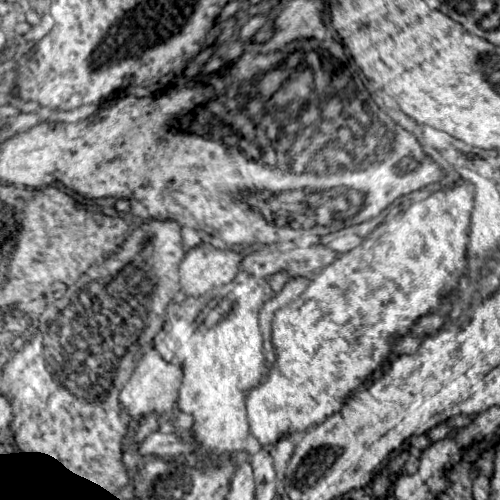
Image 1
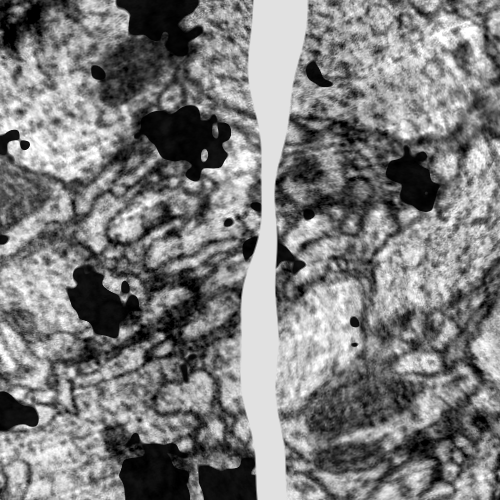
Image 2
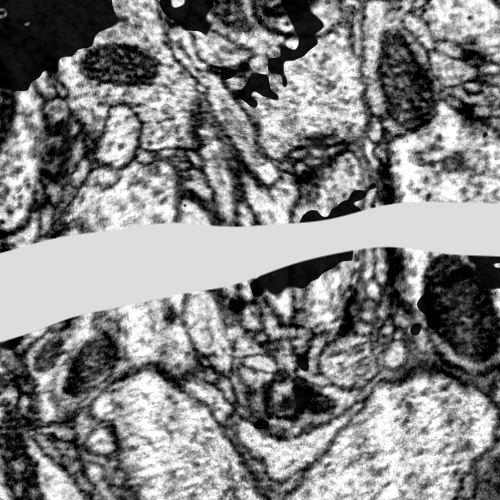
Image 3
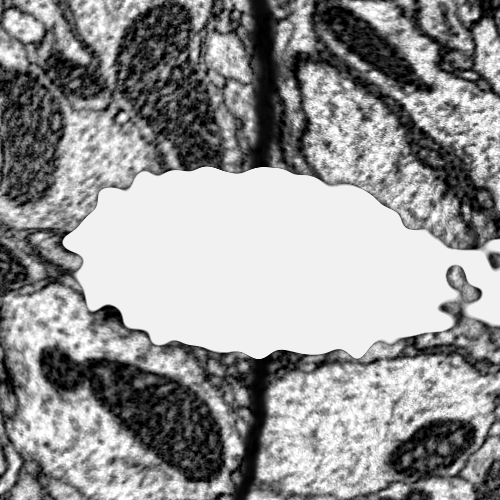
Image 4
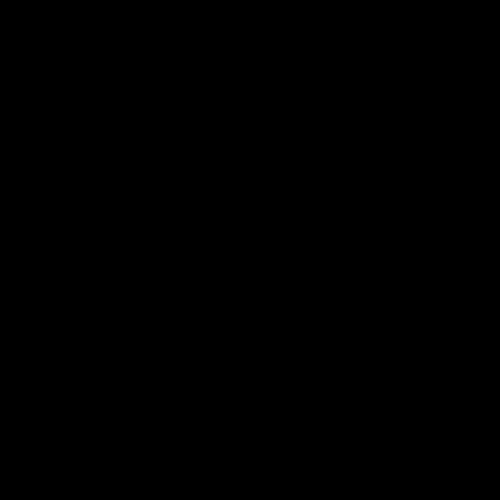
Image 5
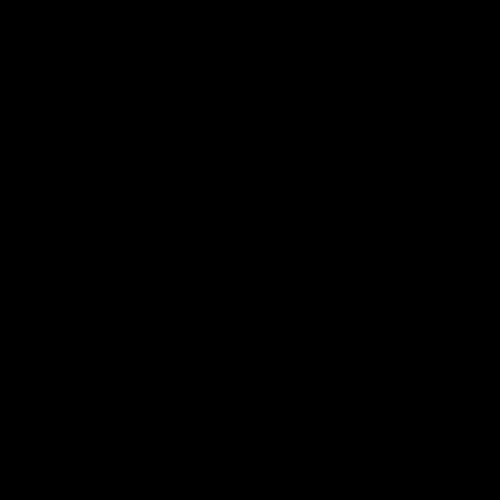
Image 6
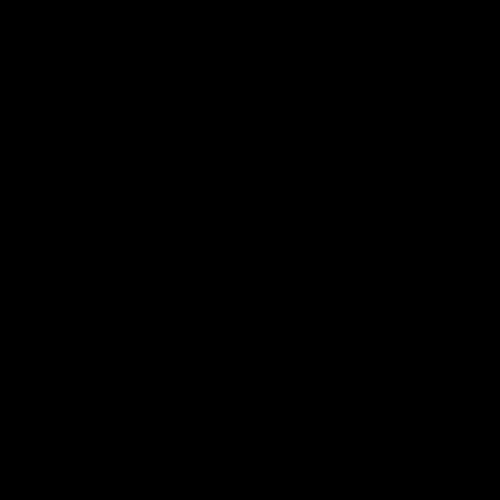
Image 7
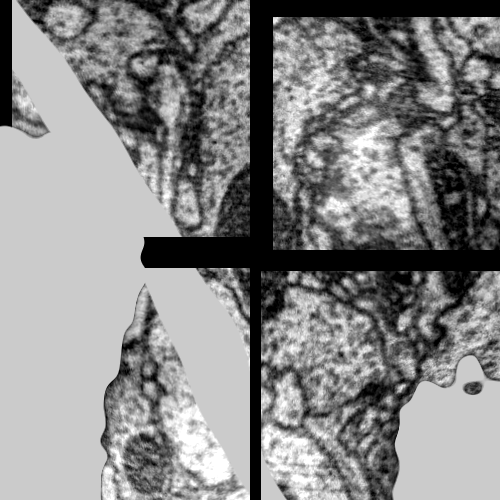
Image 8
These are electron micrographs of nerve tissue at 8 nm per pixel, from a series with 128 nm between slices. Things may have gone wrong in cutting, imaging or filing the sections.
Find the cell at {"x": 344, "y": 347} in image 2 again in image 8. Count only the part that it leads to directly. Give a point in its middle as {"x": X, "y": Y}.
{"x": 185, "y": 405}

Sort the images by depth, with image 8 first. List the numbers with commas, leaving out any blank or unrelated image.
8, 2, 3, 4, 1

